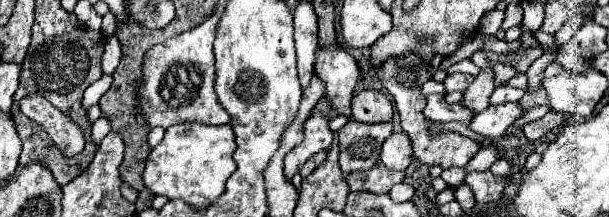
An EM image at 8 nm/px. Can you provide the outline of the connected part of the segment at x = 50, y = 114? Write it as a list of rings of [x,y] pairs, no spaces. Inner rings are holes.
[[[24,97],[22,113],[40,123],[66,157],[74,157],[84,149],[84,137],[78,125],[74,125],[72,119],[64,117],[64,113],[52,107],[44,97]]]

